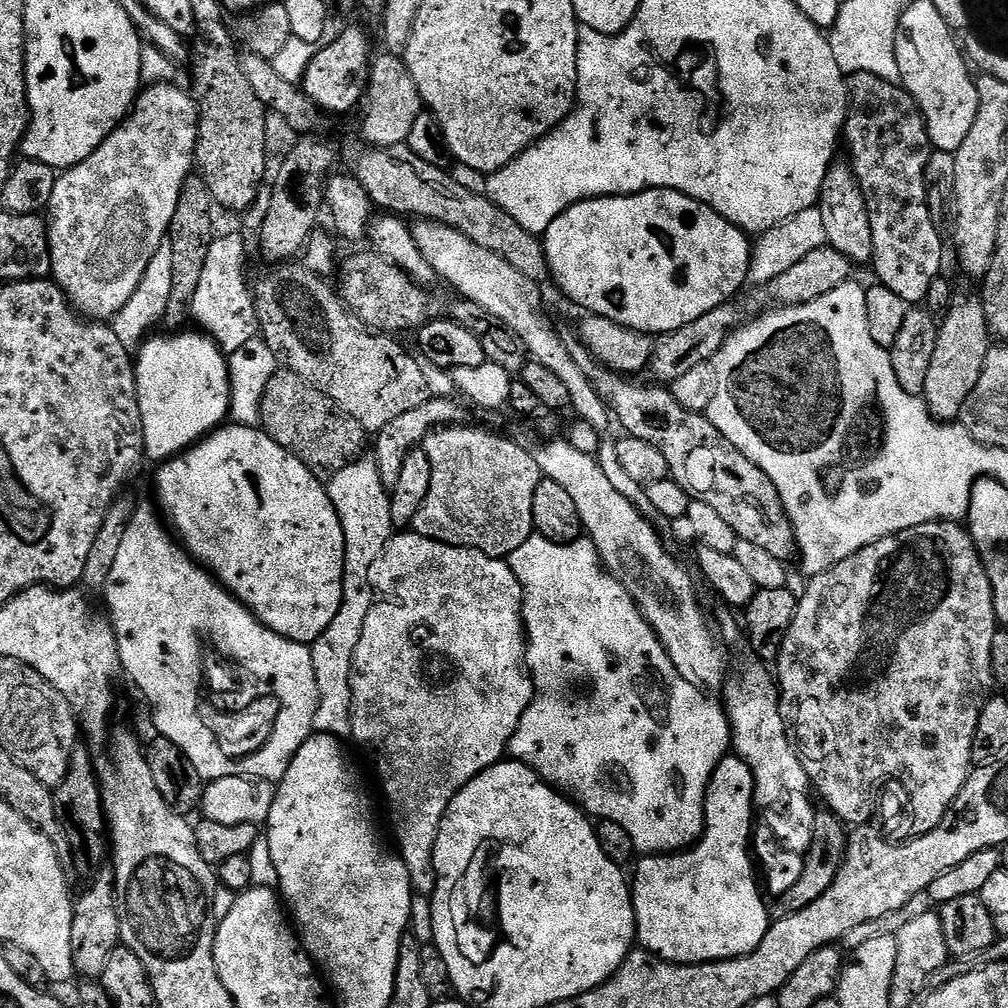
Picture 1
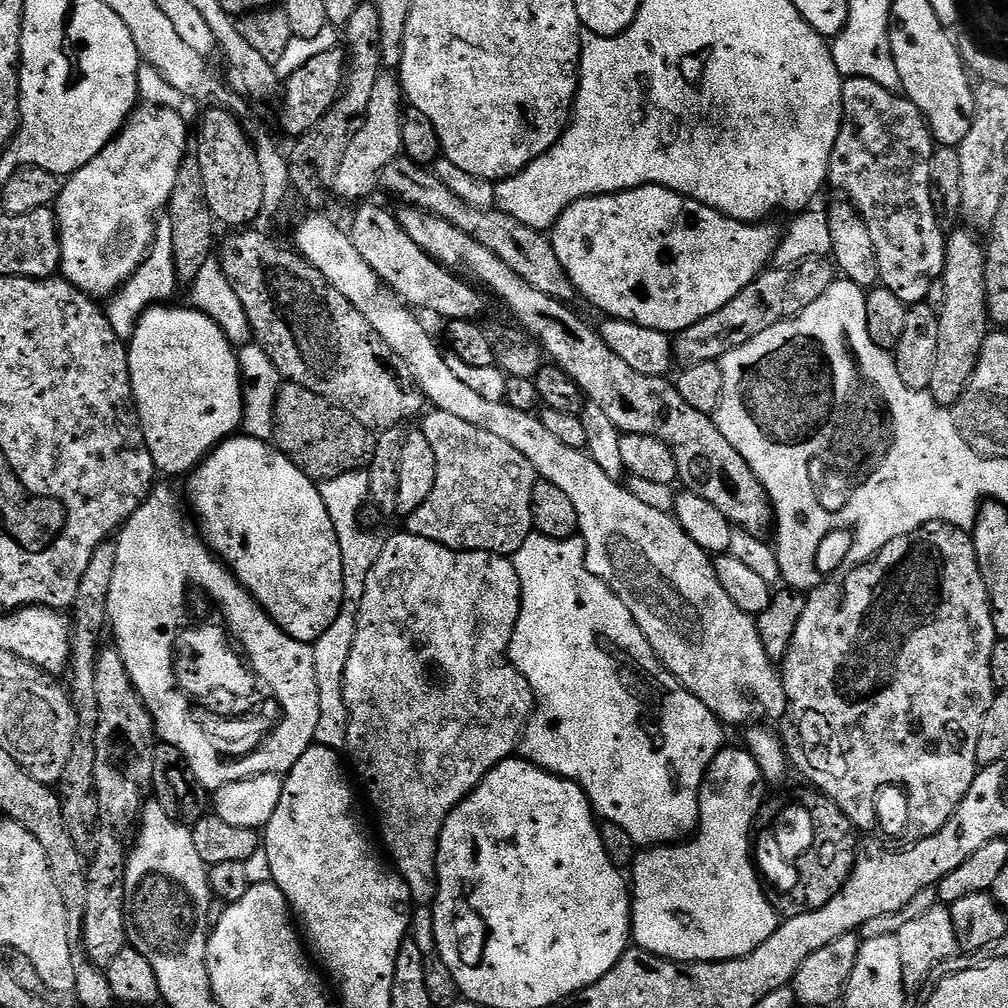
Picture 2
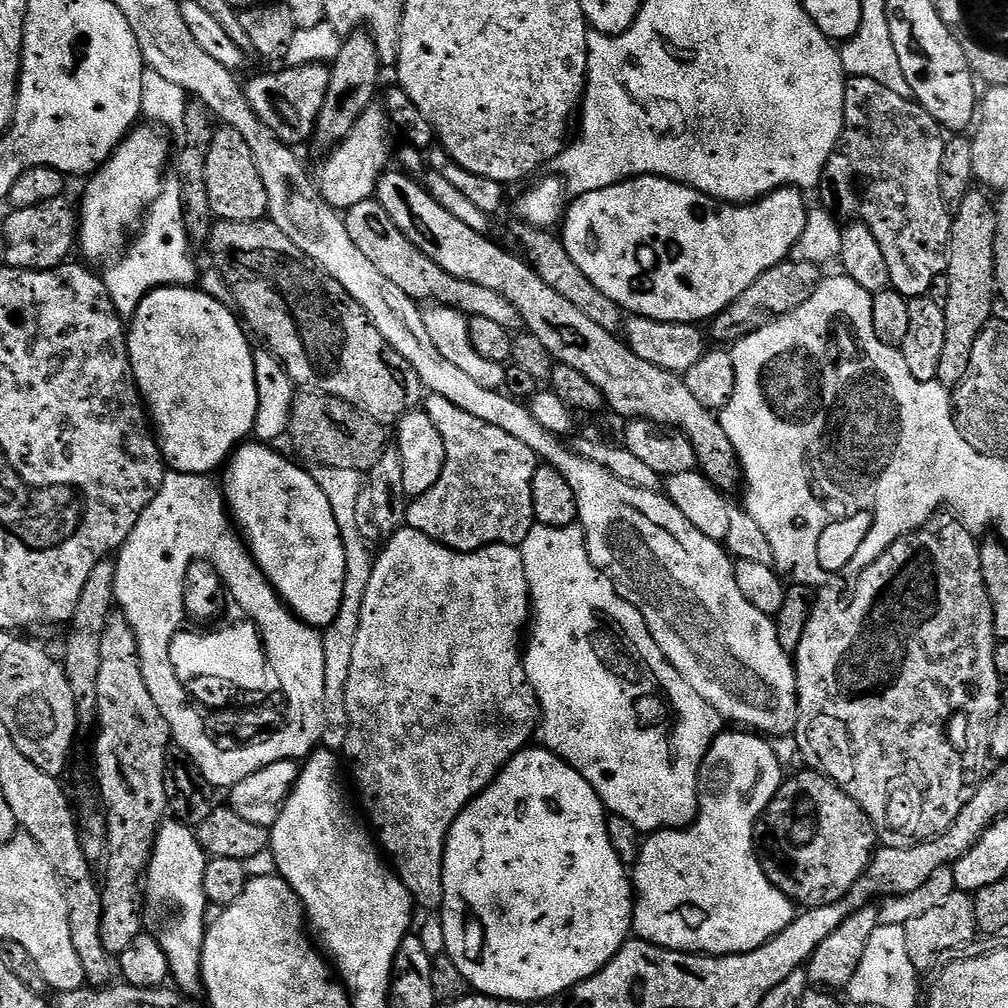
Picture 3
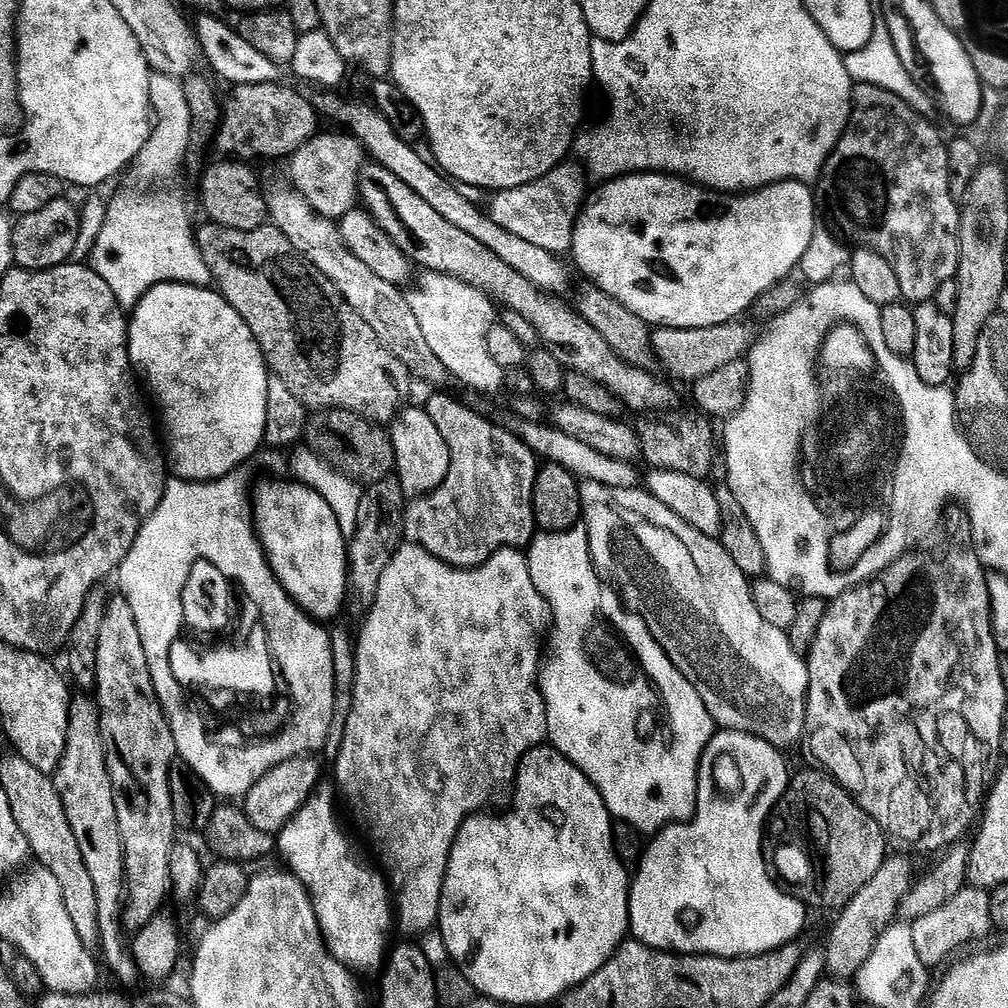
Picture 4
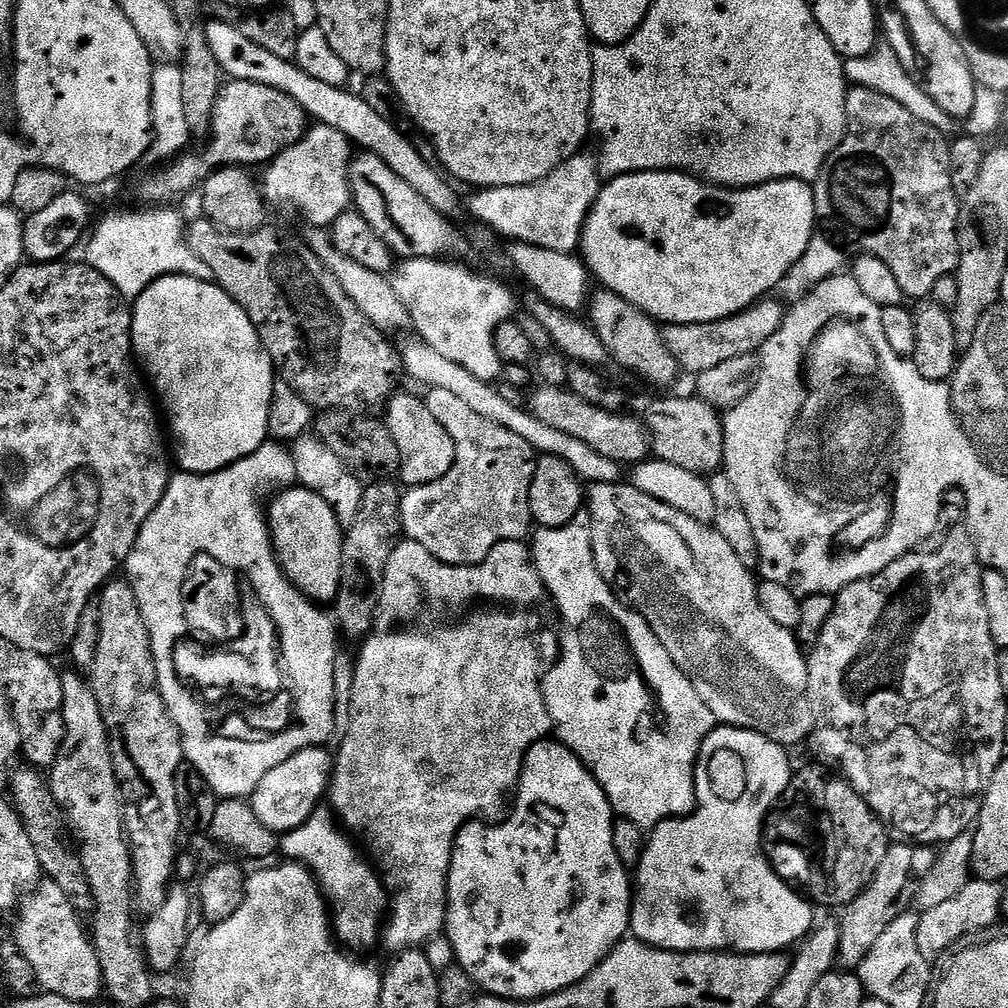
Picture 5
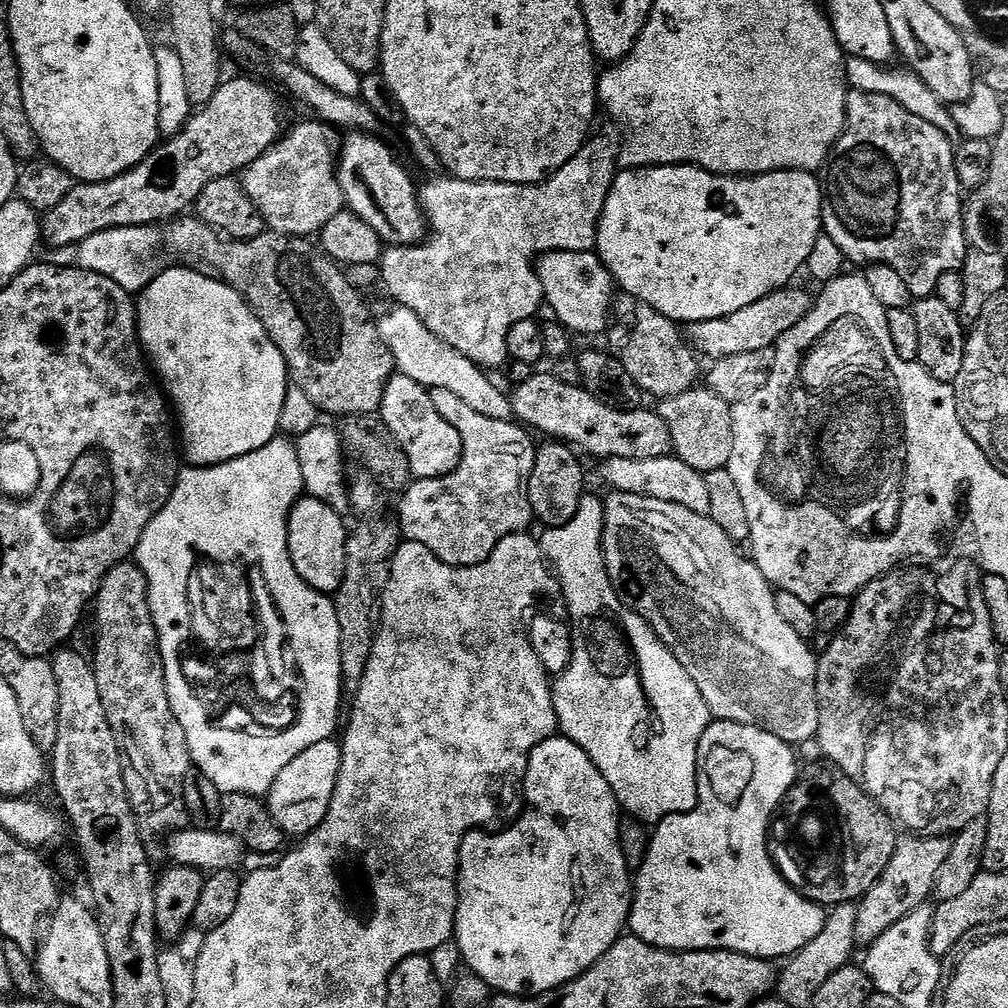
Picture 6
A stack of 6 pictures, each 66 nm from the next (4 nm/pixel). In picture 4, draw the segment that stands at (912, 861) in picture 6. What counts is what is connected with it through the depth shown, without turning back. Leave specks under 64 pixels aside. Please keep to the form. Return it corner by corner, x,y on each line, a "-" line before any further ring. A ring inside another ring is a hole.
889,855
882,862
878,874
854,894
854,898
846,907
839,909
836,925
828,936
828,948
823,949
824,967
827,975
834,980
851,981
862,970
866,958
874,950
878,938
897,919
900,903
914,883
912,864
904,856

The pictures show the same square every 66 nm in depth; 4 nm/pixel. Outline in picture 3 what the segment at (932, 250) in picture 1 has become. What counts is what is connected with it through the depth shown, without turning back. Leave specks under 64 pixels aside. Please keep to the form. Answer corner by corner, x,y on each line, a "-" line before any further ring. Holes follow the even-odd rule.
848,76
846,80
846,106
844,107
844,133
840,136
840,142
832,156
828,160
826,169
827,183
832,183
832,188
836,191
836,196
844,204
849,204
856,211
855,219
861,224
865,224
878,238
878,246
882,246
882,258
886,258
886,270
890,270
890,285
895,291
903,294
905,298
913,296
927,296
931,290
931,283
948,271
948,243
952,241
952,218
953,213
949,211
946,202
943,201
942,190
940,188
940,175
944,168
944,154
946,136
941,126
924,107
917,104
915,99
908,99
899,94
894,94
881,83
873,78

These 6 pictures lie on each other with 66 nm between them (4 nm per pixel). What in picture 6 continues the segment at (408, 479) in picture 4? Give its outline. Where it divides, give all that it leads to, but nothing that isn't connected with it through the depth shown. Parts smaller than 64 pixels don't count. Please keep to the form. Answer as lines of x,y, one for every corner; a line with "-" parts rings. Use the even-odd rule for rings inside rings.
393,374
388,379
378,415
390,434
398,438
416,480
442,478
460,465
462,438
458,430
454,430
454,426
450,426
450,422
446,422
446,418
438,414
431,391
414,382
414,378

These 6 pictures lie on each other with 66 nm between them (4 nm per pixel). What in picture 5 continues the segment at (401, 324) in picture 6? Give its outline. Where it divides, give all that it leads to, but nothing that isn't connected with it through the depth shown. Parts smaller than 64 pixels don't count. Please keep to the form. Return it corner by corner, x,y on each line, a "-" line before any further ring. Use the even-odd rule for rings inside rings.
413,338
413,340
406,341
404,348
402,344
399,349
399,354
403,371
407,375
409,372
418,383
424,384
423,386
428,388
452,391
457,398
462,398
462,402
470,405
470,410
482,414
482,418
490,418
490,422
498,422
498,426
506,426
506,430
514,430
514,434
518,434
518,438
526,438
526,442
536,453
558,456
566,462
570,462
573,470
580,475
581,481
612,482
617,479
617,461
600,456
586,442
582,442
570,434
564,434
562,430
556,430
554,426
546,426
546,422
542,422
542,418
533,416
527,407
519,408
514,401
507,400
496,389
496,386
470,374
470,370
466,370
466,366
460,366
458,362
452,362
450,358
438,354
438,350
431,348
424,340

